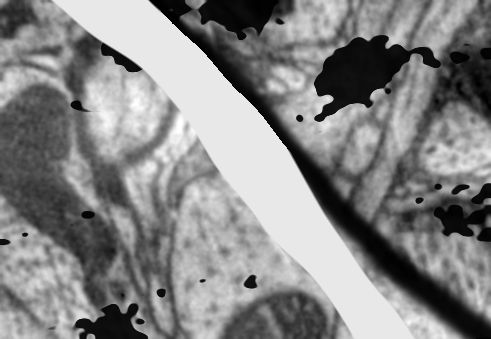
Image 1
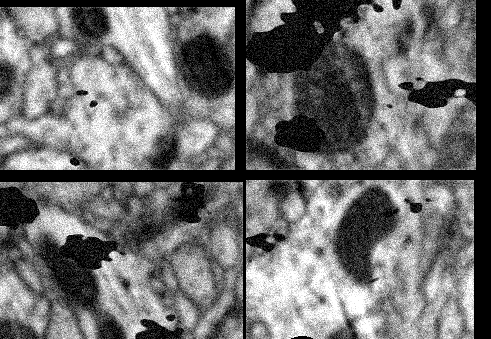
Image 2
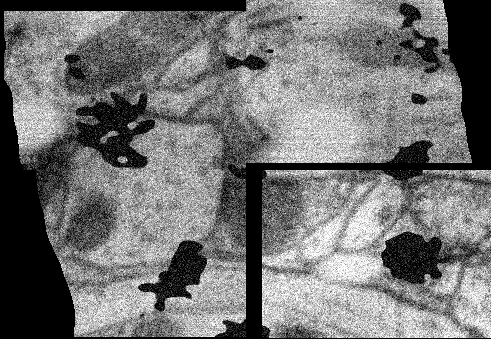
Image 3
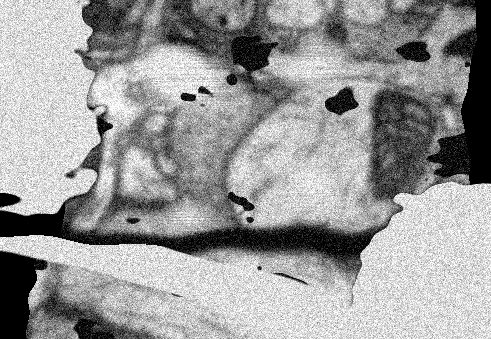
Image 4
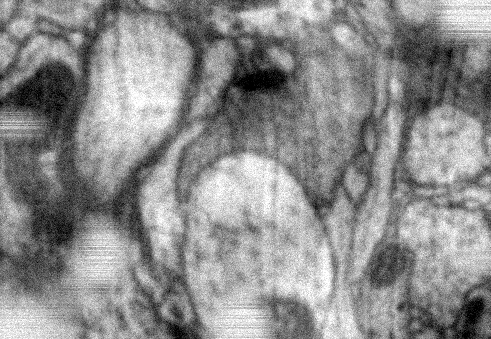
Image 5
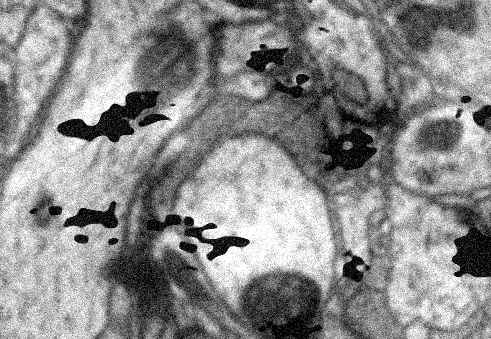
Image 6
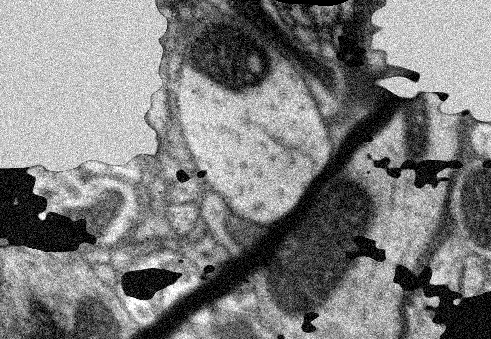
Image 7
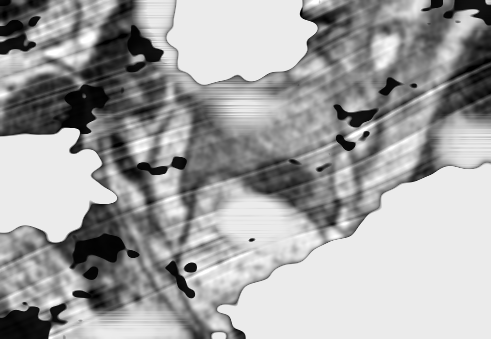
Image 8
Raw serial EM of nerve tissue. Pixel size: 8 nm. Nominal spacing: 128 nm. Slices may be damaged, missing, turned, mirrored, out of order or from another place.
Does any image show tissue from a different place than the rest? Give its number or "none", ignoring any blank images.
2

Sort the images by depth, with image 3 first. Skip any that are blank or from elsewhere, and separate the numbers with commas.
3, 8, 1, 5, 4, 6, 7

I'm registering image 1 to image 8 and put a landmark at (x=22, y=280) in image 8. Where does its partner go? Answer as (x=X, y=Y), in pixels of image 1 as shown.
(x=22, y=274)

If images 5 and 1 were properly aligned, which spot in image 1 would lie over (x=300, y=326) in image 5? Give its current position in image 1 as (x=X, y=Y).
(x=314, y=307)

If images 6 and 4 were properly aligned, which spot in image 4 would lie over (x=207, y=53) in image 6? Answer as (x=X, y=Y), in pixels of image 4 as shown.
(x=140, y=201)

